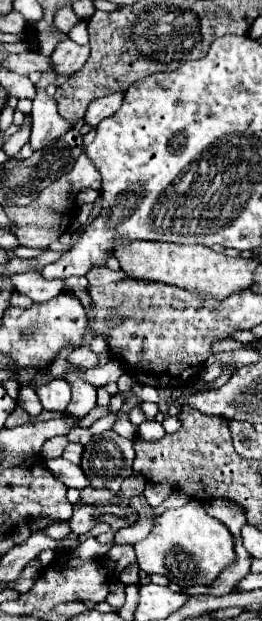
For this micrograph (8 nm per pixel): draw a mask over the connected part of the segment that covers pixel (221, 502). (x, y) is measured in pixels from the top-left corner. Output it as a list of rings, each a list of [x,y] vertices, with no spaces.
[[[212,499],[206,503],[206,511],[228,527],[234,541],[240,541],[240,529],[246,523],[246,517],[244,517],[244,511],[236,503],[228,499]]]

